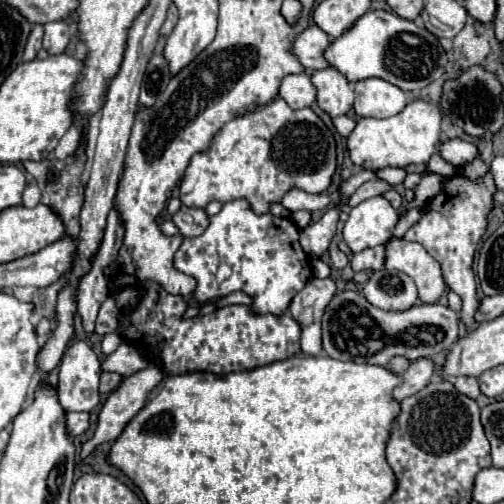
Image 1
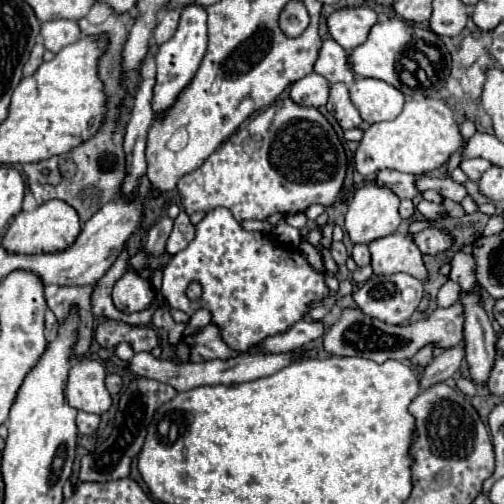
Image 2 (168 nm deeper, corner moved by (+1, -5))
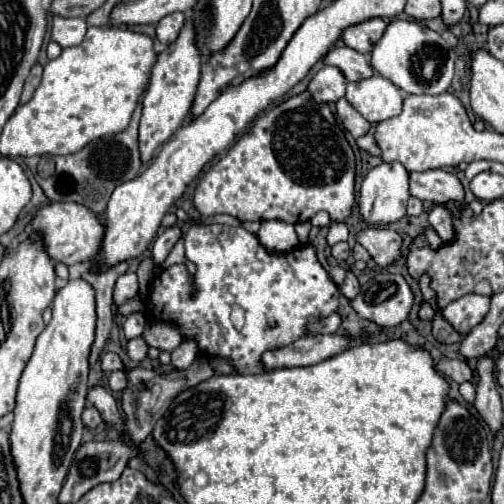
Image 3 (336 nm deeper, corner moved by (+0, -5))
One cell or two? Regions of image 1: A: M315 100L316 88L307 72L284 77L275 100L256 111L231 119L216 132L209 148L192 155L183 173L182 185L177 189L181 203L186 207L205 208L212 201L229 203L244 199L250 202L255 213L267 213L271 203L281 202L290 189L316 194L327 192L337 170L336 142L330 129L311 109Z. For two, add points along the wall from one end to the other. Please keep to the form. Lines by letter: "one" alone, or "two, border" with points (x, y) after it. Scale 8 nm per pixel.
A: two, border (278, 96), (291, 108), (310, 107)

